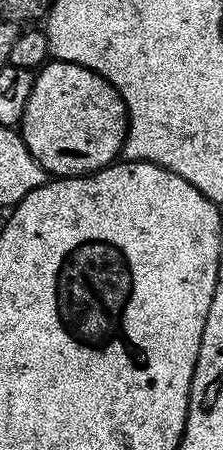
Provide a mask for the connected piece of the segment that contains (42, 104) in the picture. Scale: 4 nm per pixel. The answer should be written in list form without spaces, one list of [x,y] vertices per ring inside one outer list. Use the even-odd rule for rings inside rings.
[[[50,61],[33,79],[31,100],[27,100],[19,133],[31,156],[54,179],[83,178],[86,174],[114,165],[122,157],[129,135],[129,109],[119,92],[103,76],[83,68],[78,62]]]

